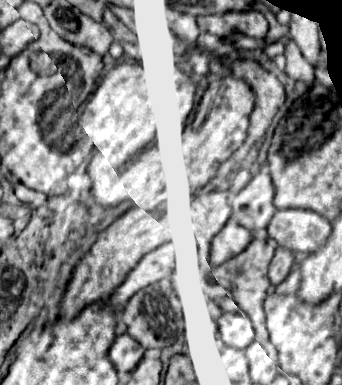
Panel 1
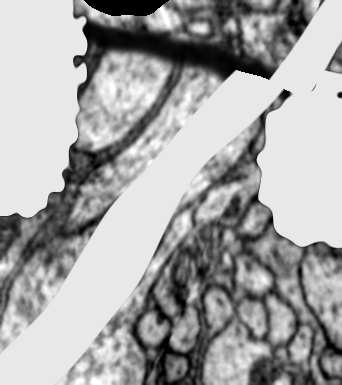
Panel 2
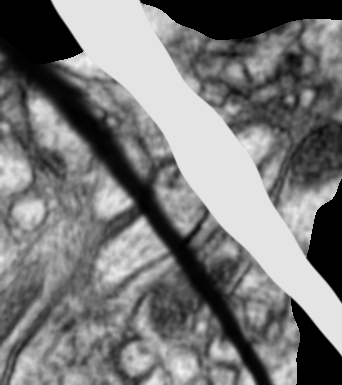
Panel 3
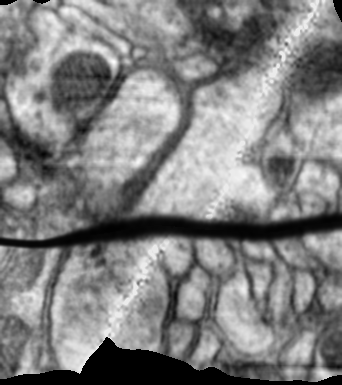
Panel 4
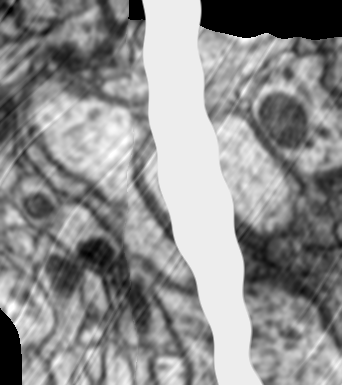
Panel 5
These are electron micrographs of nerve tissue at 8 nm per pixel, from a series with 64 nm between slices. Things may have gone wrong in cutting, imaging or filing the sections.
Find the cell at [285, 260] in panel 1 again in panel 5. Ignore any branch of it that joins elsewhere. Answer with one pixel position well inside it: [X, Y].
[20, 243]

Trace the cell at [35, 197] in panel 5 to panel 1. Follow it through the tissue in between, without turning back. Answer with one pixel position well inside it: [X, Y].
[253, 207]

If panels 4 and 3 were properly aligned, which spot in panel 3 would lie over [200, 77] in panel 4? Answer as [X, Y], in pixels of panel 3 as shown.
[163, 158]

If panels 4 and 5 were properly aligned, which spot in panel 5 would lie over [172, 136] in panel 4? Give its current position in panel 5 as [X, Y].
[148, 195]

